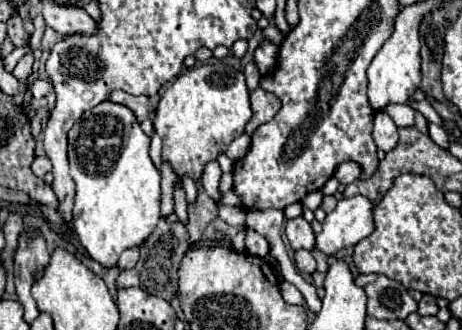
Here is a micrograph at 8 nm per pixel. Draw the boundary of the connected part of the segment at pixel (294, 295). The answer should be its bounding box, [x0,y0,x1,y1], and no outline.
[281,282,303,304]

